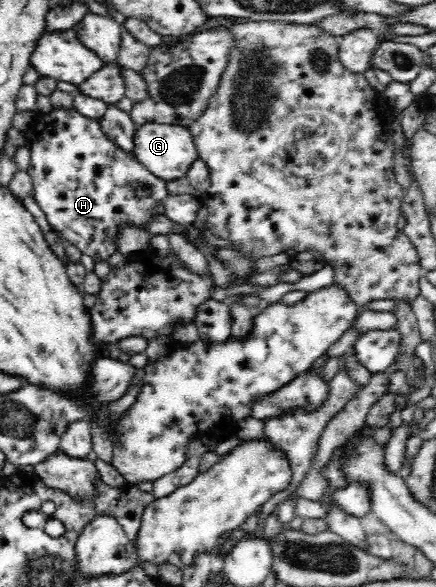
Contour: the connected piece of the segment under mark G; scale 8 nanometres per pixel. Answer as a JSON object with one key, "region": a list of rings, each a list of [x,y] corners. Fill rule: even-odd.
{"region":[[[146,122],[138,127],[134,134],[133,153],[147,170],[163,180],[183,178],[191,163],[199,159],[188,128],[158,122]]]}

